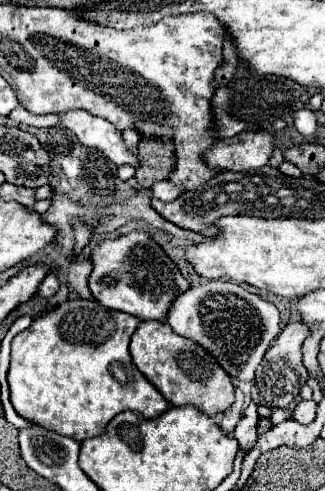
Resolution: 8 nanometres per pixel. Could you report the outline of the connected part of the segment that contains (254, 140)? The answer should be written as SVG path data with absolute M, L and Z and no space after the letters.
M245 131L231 139L213 141L203 153L203 159L213 171L249 171L263 167L269 161L273 147L275 139L271 133Z

